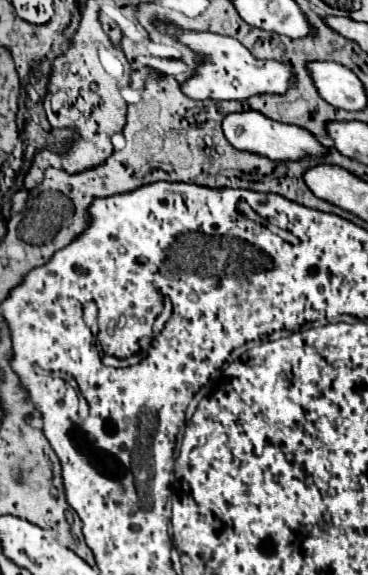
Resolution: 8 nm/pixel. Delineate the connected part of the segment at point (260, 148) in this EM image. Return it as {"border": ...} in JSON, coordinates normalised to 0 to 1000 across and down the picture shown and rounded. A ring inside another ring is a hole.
{"border":[[[652,195],[652,198],[620,198],[603,212],[609,233],[620,240],[620,247],[658,264],[679,264],[679,268],[701,268],[717,271],[728,278],[755,278],[755,282],[804,282],[821,278],[832,271],[886,271],[891,257],[837,226],[810,223],[810,219],[783,219],[750,209],[734,209],[723,202],[712,202],[707,195]]]}

